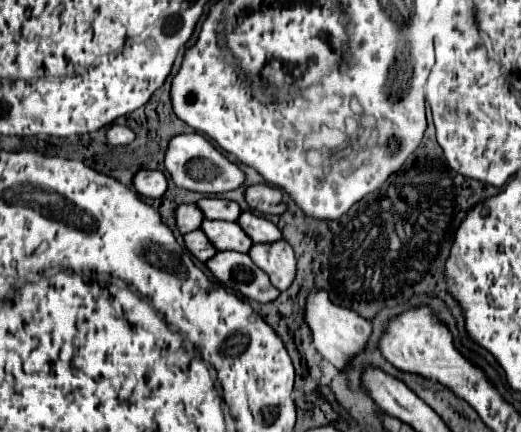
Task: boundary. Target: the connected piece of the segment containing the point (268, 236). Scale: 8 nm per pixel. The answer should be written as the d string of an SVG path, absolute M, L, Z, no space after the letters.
M244 211L238 217L238 225L250 235L254 243L274 243L282 239L282 231L278 231L272 221L268 221L266 217L258 217L250 211Z

